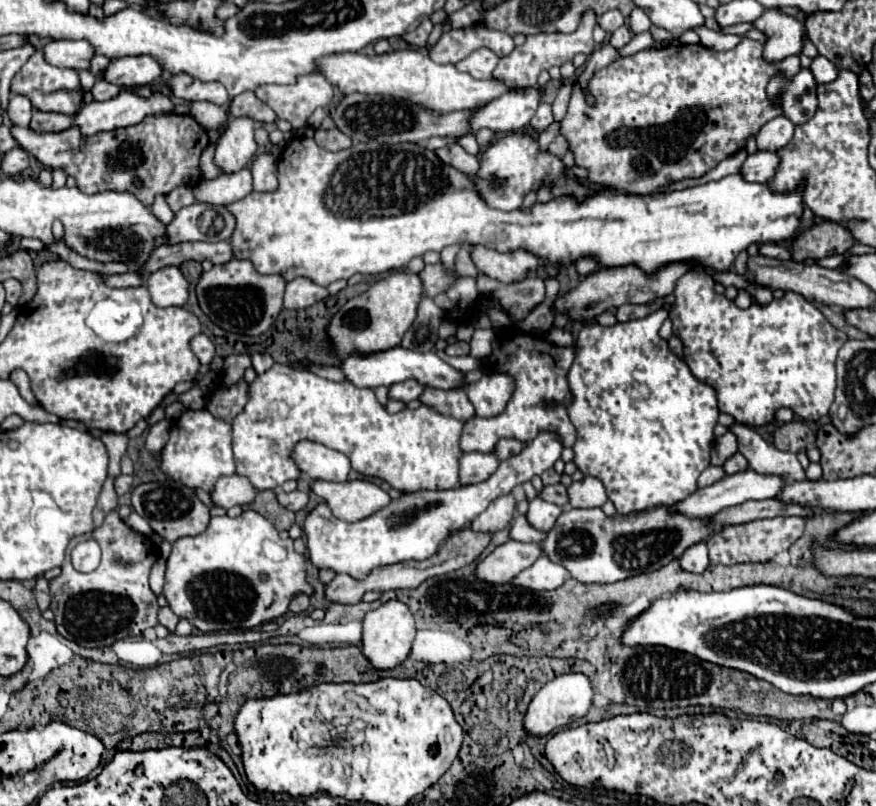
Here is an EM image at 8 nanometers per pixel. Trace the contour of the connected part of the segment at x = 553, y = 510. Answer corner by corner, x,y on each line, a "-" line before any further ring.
535,497
531,503
529,503
529,509
527,509
527,521
531,527
539,529
539,531
549,531
557,517
563,513
563,509
559,505
553,505
553,503
547,503
539,497

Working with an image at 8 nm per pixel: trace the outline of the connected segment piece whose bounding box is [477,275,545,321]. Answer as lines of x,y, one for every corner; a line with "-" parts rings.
479,275
477,287
479,293
485,297
491,293
511,315
513,321
521,321
523,317
527,317
533,307
545,299
545,283
541,277
529,277
519,283
503,285
487,275

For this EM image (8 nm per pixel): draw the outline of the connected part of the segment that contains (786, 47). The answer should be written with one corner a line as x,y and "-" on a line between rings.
767,9
767,13
763,13
763,17
759,17
759,21
753,25
769,35
763,53
767,61
779,61
783,57
801,53
805,25
795,17
783,15
777,9

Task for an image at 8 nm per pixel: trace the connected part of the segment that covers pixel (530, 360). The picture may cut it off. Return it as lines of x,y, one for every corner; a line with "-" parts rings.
509,329
509,333
503,331
495,341
495,353
487,357
483,365
485,365
485,371
489,373
493,371
511,373
515,377
515,393
501,415
491,419
473,417
471,421
465,423
463,435
461,435
461,449
491,453
495,443
503,437
529,443
539,435
539,431
551,431
559,437
563,447
573,447
577,431
567,417
567,405
571,403
567,371
571,367
573,357
575,357
573,347
557,347
557,345
551,345
547,339
523,335
513,329

